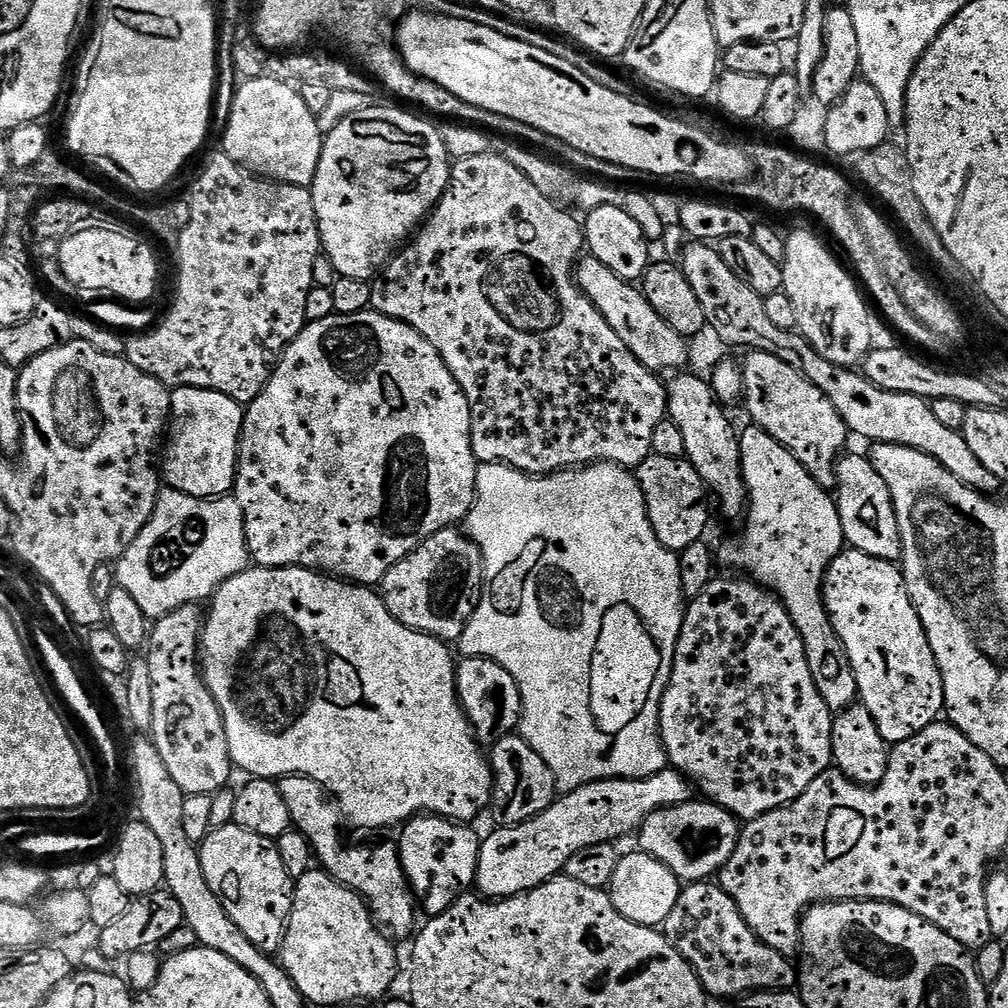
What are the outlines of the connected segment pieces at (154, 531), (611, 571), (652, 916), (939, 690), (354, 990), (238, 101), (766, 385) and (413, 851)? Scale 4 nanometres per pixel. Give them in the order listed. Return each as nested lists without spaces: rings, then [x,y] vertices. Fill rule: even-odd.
[[[164,490],[154,506],[150,522],[146,522],[138,538],[134,538],[123,556],[115,561],[114,571],[117,585],[133,596],[134,602],[138,602],[142,614],[146,614],[149,621],[155,622],[182,606],[199,605],[200,600],[207,601],[220,585],[244,571],[249,564],[244,515],[242,506],[238,506],[235,498],[226,495],[211,500],[199,500],[190,494]]]
[[[480,464],[476,469],[476,502],[466,517],[467,524],[467,535],[471,536],[472,541],[480,547],[480,553],[484,559],[484,589],[482,590],[482,598],[478,602],[466,630],[460,636],[458,647],[464,651],[465,657],[485,656],[487,660],[498,662],[506,670],[510,670],[514,682],[518,682],[518,690],[522,694],[522,706],[524,707],[524,715],[520,717],[519,735],[523,736],[526,743],[540,755],[542,762],[546,762],[546,766],[550,766],[550,770],[556,779],[557,789],[561,793],[573,792],[575,788],[581,788],[583,784],[592,784],[596,780],[637,780],[645,774],[660,771],[662,766],[668,764],[668,755],[660,737],[660,703],[672,673],[678,634],[682,630],[682,622],[684,621],[686,597],[682,586],[682,574],[680,573],[680,557],[666,546],[662,546],[662,542],[658,542],[658,538],[654,534],[654,526],[648,517],[648,507],[640,489],[639,479],[629,469],[622,468],[618,464],[590,464],[562,472],[553,472],[547,476],[530,476],[526,472],[519,472],[517,468],[510,467],[509,464]]]
[[[639,850],[621,855],[618,870],[614,870],[614,878],[610,885],[612,904],[622,914],[622,918],[630,918],[630,922],[638,922],[647,928],[660,928],[674,909],[674,904],[682,891],[682,881],[658,858]]]
[[[855,550],[840,552],[824,575],[824,605],[828,607],[838,638],[846,646],[846,654],[850,654],[850,666],[854,666],[858,682],[859,703],[874,714],[884,741],[890,746],[901,744],[906,738],[914,738],[914,734],[926,730],[926,726],[937,723],[939,716],[936,715],[945,711],[942,674],[934,650],[930,650],[922,618],[918,618],[918,610],[904,585],[903,571],[890,560],[879,560]]]
[[[313,870],[302,874],[302,878],[295,881],[292,913],[284,935],[284,946],[278,956],[294,986],[298,986],[309,1005],[348,1004],[351,1000],[376,1000],[379,996],[389,995],[387,992],[396,980],[396,948],[391,942],[393,943],[376,923],[362,896],[353,888],[339,884],[327,872]]]
[[[245,79],[241,84],[232,100],[223,155],[277,184],[309,187],[320,161],[322,133],[317,116],[306,110],[306,102],[302,102],[299,91],[283,79]]]
[[[765,352],[747,353],[743,357],[744,395],[743,407],[748,407],[752,415],[751,423],[770,434],[824,488],[831,489],[836,484],[836,465],[845,451],[844,443],[850,440],[848,427],[844,419],[834,410],[830,398],[811,384],[794,366],[786,366],[782,358]]]
[[[421,814],[407,821],[399,829],[399,832],[400,845],[398,845],[398,851],[400,853],[400,861],[402,862],[402,870],[406,874],[408,887],[411,888],[417,905],[423,911],[425,908],[428,911],[427,915],[429,917],[442,914],[454,901],[460,899],[475,885],[482,836],[481,833],[476,833],[472,826],[464,822],[445,820],[443,816],[435,814]]]

